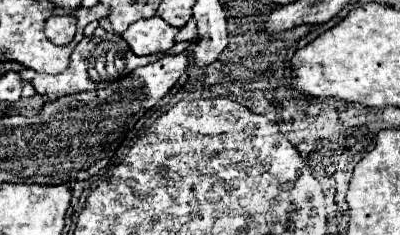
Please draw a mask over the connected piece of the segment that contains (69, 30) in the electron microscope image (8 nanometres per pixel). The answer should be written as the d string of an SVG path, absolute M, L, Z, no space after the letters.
M51 17L45 25L45 35L55 45L67 45L75 37L75 17Z

